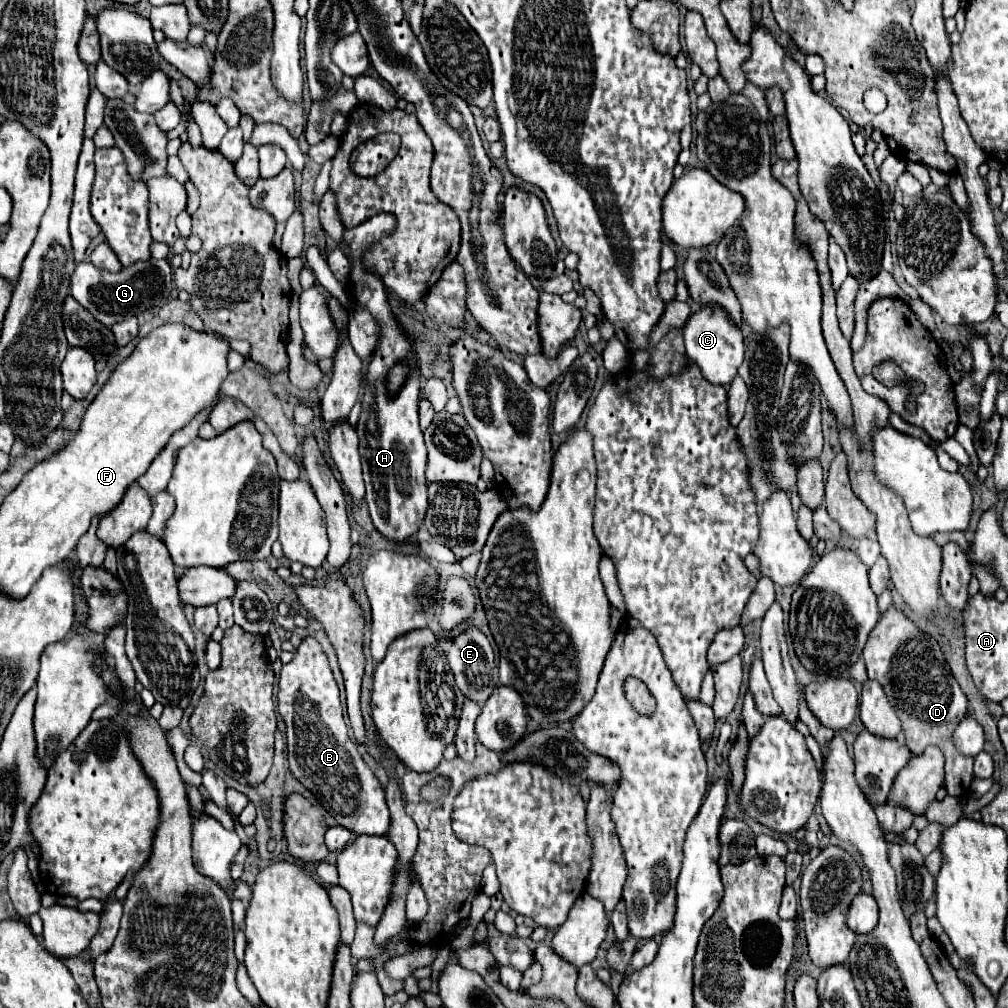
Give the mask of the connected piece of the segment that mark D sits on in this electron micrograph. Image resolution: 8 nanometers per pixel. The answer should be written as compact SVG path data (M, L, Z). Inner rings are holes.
M891 607L867 639L863 659L867 665L867 675L883 687L889 703L899 715L909 751L919 755L929 745L939 747L945 755L947 793L965 797L973 779L973 759L955 753L951 737L967 711L967 699L947 667L941 647L931 637L921 633L901 611Z

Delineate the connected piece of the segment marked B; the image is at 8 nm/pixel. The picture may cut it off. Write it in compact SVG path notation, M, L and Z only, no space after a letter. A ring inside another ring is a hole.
M305 637L297 649L297 655L291 663L283 665L279 675L279 693L277 693L277 709L285 721L287 727L287 759L289 759L289 771L299 779L325 807L327 813L345 829L357 833L357 835L383 835L387 833L389 825L389 809L383 801L385 791L373 771L367 767L367 763L361 759L355 741L349 737L347 725L343 721L341 713L341 701L339 701L339 689L333 679L333 673L329 669L327 657L319 645L317 639Z

